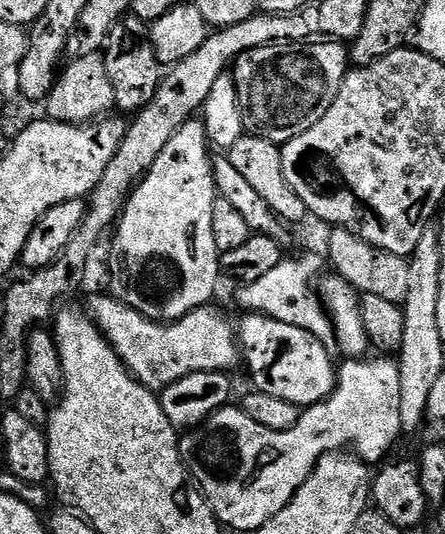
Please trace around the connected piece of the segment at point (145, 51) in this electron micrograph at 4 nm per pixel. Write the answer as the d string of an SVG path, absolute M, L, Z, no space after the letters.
M133 16L121 18L112 28L104 47L104 57L112 80L115 107L119 111L122 109L123 115L137 115L152 100L152 96L156 96L156 88L161 84L164 73L164 65L157 58L156 48L150 39L150 26Z

